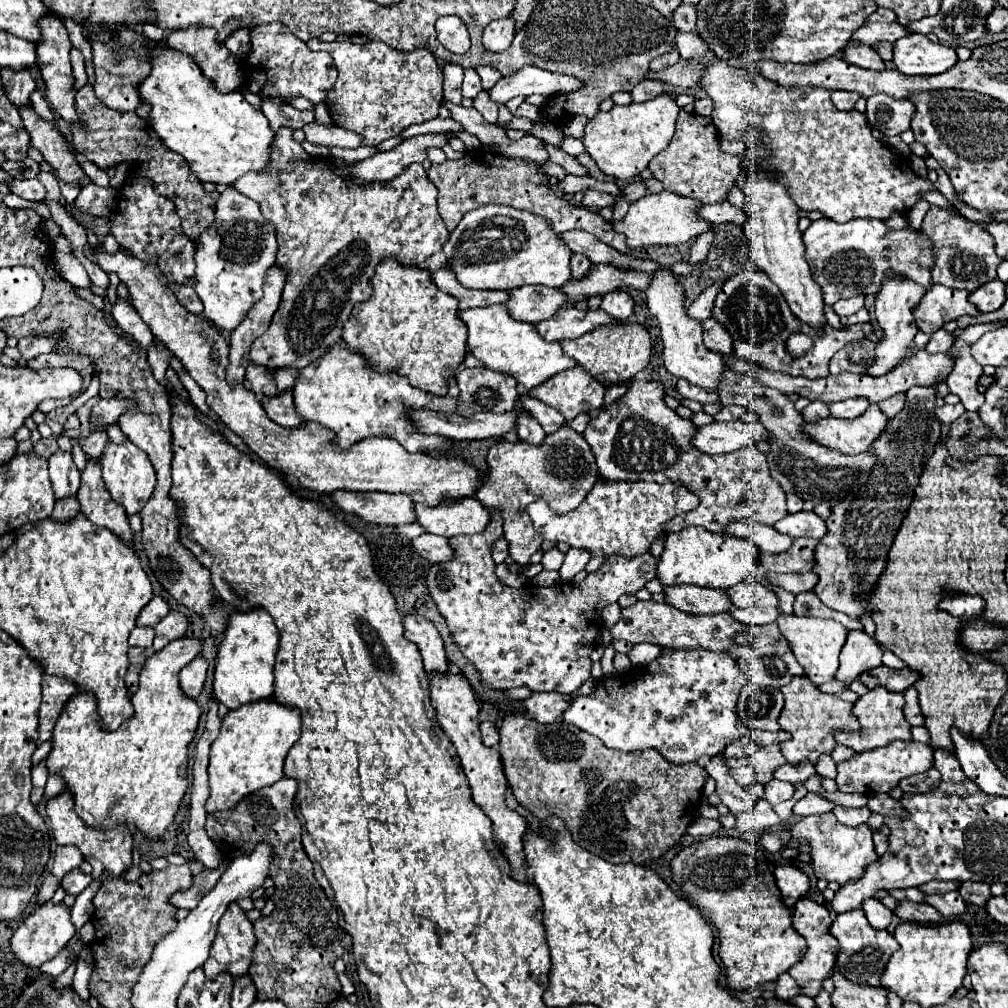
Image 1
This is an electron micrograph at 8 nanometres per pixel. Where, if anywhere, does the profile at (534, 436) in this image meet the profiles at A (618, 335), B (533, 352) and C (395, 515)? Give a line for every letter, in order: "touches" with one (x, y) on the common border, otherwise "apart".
A: apart
B: apart
C: apart

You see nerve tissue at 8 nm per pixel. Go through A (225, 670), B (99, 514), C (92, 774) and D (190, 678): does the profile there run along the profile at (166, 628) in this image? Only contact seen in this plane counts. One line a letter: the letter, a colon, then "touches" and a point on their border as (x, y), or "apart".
A: apart
B: apart
C: touches (168, 643)
D: apart

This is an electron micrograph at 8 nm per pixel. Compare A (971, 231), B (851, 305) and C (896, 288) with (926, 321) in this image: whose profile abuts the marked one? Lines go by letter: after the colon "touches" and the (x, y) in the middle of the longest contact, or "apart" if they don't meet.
A: touches (952, 287)
B: apart
C: touches (916, 307)

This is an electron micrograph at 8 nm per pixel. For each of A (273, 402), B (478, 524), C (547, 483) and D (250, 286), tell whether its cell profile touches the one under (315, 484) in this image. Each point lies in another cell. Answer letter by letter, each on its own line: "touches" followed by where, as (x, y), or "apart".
A: touches (275, 421)
B: touches (444, 503)
C: touches (481, 486)
D: touches (211, 322)

